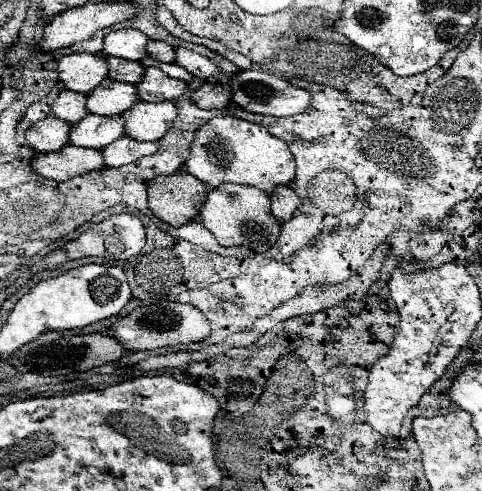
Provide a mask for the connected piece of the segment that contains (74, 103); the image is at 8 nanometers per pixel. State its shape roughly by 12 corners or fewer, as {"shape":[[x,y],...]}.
{"shape":[[61,91],[51,105],[55,117],[79,123],[89,111],[87,95]]}

